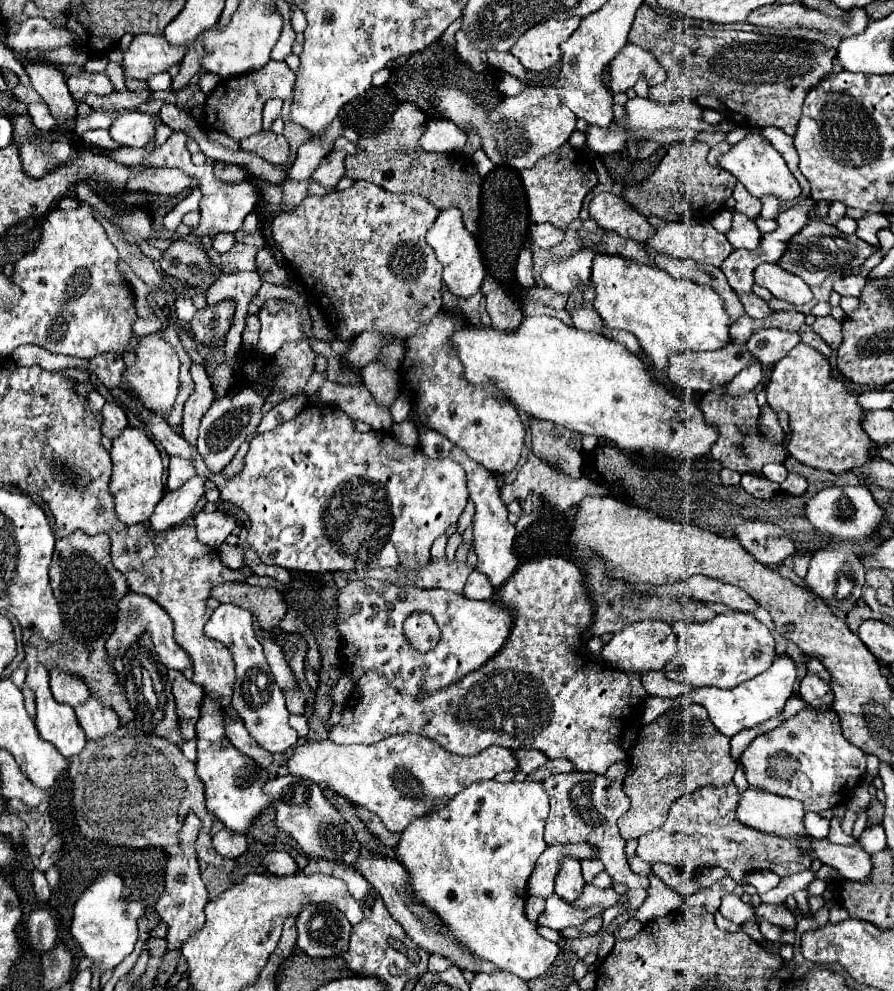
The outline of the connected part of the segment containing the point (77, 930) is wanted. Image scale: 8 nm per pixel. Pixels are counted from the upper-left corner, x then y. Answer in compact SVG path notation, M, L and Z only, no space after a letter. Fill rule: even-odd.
M116 874L100 876L90 888L78 898L72 918L72 936L80 944L82 952L90 960L100 960L100 972L118 966L132 950L138 940L136 920L144 914L144 906L130 904L124 900L124 882Z

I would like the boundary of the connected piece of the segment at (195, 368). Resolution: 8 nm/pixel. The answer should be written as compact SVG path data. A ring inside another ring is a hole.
M192 362L190 366L190 376L194 382L194 390L190 398L184 404L184 422L182 422L182 436L190 442L196 444L198 438L198 426L202 416L208 412L210 404L214 402L214 392L210 386L210 380L204 372L204 366L198 362Z

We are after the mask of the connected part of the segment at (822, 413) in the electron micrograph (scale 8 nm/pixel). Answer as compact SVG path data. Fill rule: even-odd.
M798 344L784 360L780 360L770 376L770 384L766 388L766 402L772 410L788 412L790 416L790 440L788 440L788 454L800 460L802 464L808 464L816 470L826 470L832 474L842 474L850 468L866 464L870 458L870 450L874 442L868 438L868 434L860 428L860 406L856 406L856 392L850 392L846 388L846 382L842 378L834 378L828 372L828 360L814 348L806 344Z

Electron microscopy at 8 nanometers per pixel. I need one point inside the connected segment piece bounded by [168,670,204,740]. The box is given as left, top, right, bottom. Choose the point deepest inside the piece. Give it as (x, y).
(188, 695)

